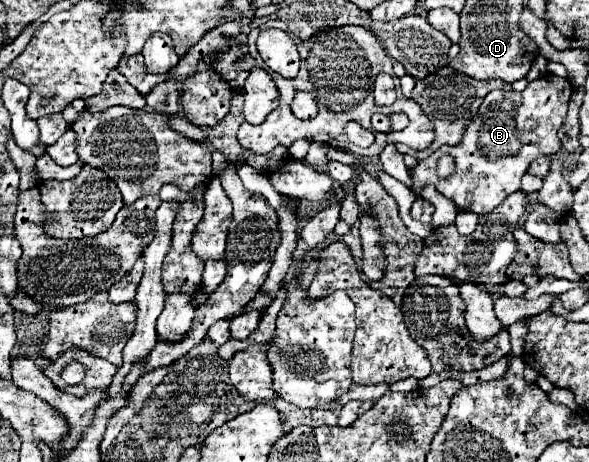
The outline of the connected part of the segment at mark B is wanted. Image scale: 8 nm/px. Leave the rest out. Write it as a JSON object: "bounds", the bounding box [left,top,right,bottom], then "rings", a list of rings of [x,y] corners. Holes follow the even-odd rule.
{"bounds":[413,74,573,214],"rings":[[[547,74],[531,84],[523,92],[515,90],[493,90],[483,100],[475,120],[471,120],[465,138],[459,146],[443,146],[429,158],[421,160],[413,170],[413,192],[427,184],[435,184],[441,194],[451,198],[459,210],[489,214],[497,208],[509,194],[519,190],[521,178],[527,172],[529,164],[539,156],[553,156],[561,150],[561,140],[557,138],[557,130],[561,128],[567,102],[573,94],[571,82],[553,74]],[[443,154],[451,154],[457,160],[457,170],[449,178],[437,176],[437,162]]]}

